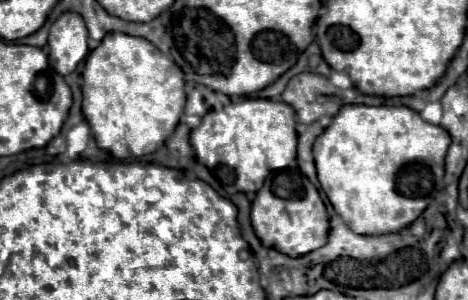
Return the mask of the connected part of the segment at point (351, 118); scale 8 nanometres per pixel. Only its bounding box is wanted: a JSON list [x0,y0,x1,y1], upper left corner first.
[314,104,450,236]

